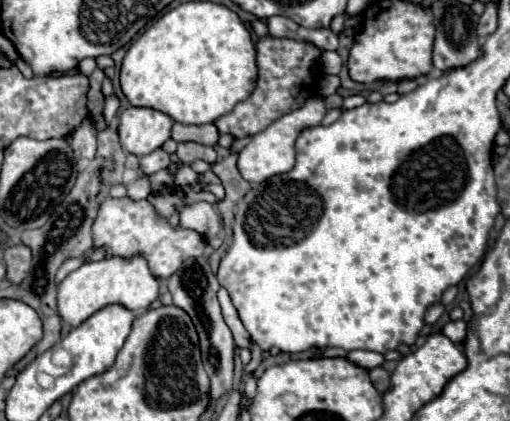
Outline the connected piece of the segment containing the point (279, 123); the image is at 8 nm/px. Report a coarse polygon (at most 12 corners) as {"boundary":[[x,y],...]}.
{"boundary":[[324,100],[274,120],[238,154],[248,182],[290,172],[294,142],[326,116]]}

